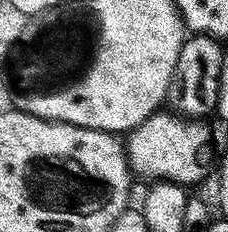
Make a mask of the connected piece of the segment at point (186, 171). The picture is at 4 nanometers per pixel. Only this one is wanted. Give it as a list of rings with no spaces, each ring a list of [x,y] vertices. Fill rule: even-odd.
[[[159,110],[136,126],[125,137],[126,160],[130,163],[131,173],[135,177],[143,176],[146,182],[166,181],[168,183],[189,186],[194,184],[206,172],[210,164],[210,128],[198,118],[187,118],[170,110]]]

